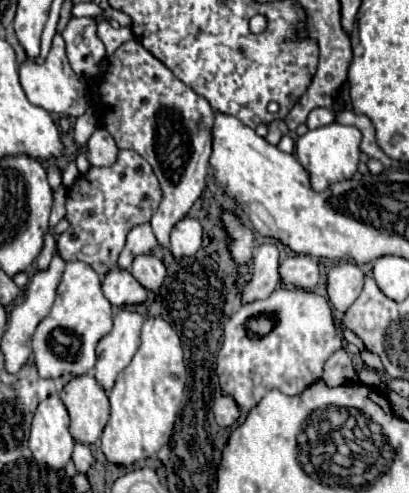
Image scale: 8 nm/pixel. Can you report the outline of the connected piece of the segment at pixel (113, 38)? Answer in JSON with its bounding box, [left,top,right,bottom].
[98,20,134,54]

